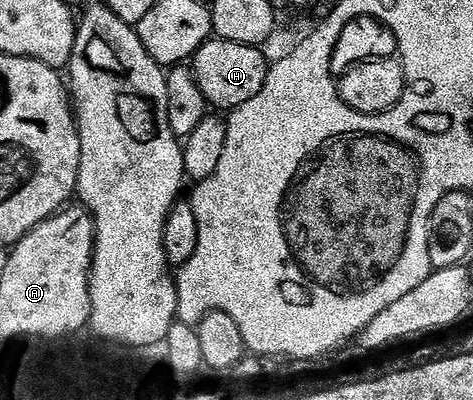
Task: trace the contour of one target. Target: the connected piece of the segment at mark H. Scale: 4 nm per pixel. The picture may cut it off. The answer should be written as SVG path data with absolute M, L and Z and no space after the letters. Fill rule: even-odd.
M210 38L200 50L194 54L191 61L191 71L197 80L199 90L210 105L217 110L232 110L243 106L243 102L251 102L259 90L263 90L263 82L267 82L267 74L271 67L270 61L265 61L260 47L239 42L227 42Z

